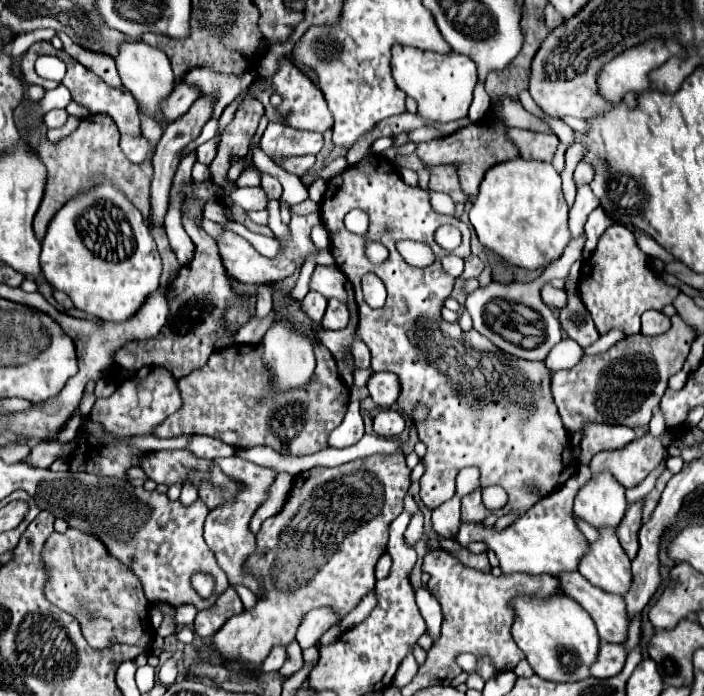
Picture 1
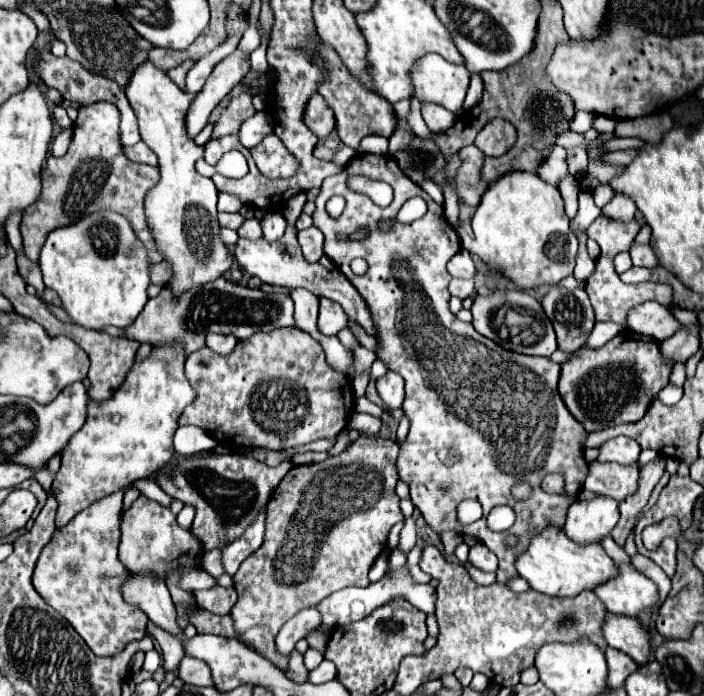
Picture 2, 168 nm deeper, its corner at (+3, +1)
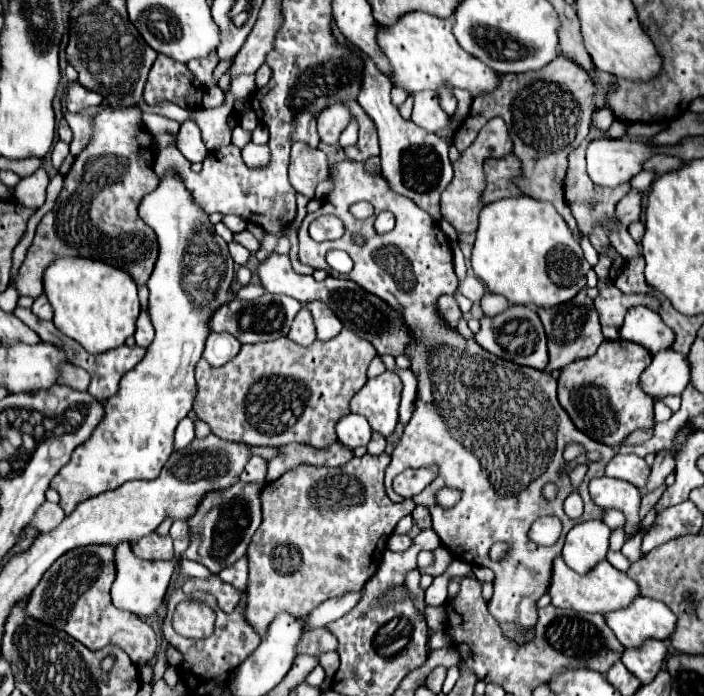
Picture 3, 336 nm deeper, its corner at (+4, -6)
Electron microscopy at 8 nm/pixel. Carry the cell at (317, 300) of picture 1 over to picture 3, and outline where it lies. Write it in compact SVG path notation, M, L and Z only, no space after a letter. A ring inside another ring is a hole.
M304 306L294 322L292 322L292 328L288 332L288 338L300 346L310 346L314 340L316 340L316 330L314 330L314 322L312 322L312 316L308 312L308 308Z

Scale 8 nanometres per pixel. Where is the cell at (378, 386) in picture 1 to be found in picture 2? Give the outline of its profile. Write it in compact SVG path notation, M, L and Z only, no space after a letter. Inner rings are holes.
M387 371L383 377L377 379L377 393L385 401L385 405L389 405L391 409L401 407L401 403L403 403L403 377L393 371Z

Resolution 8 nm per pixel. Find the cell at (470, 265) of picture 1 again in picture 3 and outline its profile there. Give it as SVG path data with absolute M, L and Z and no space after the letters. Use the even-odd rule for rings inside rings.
M446 294L446 296L440 298L440 302L436 302L436 306L438 306L438 316L440 316L450 328L456 328L456 326L458 326L458 320L460 320L460 316L462 316L456 300Z

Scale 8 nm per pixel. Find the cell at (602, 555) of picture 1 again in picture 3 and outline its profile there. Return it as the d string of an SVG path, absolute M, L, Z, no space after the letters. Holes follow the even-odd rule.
M636 598L632 606L604 616L616 638L626 648L640 648L646 640L670 640L676 628L676 616L670 608L652 598Z

